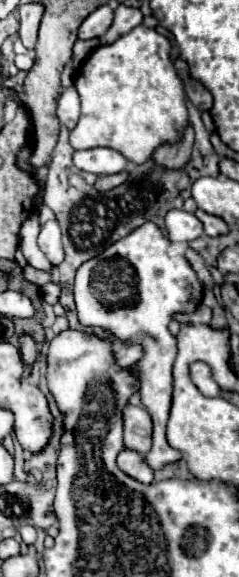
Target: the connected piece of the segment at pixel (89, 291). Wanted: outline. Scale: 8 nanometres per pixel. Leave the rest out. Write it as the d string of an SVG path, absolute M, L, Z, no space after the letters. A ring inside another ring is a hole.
M152 221L140 225L104 253L86 261L76 271L74 299L82 325L100 325L128 343L142 343L146 355L138 361L140 397L154 421L154 443L146 463L158 471L178 463L182 453L166 441L166 421L172 399L172 361L176 357L176 337L168 331L170 315L176 311L194 311L202 303L204 287L184 257L168 255L170 239Z

